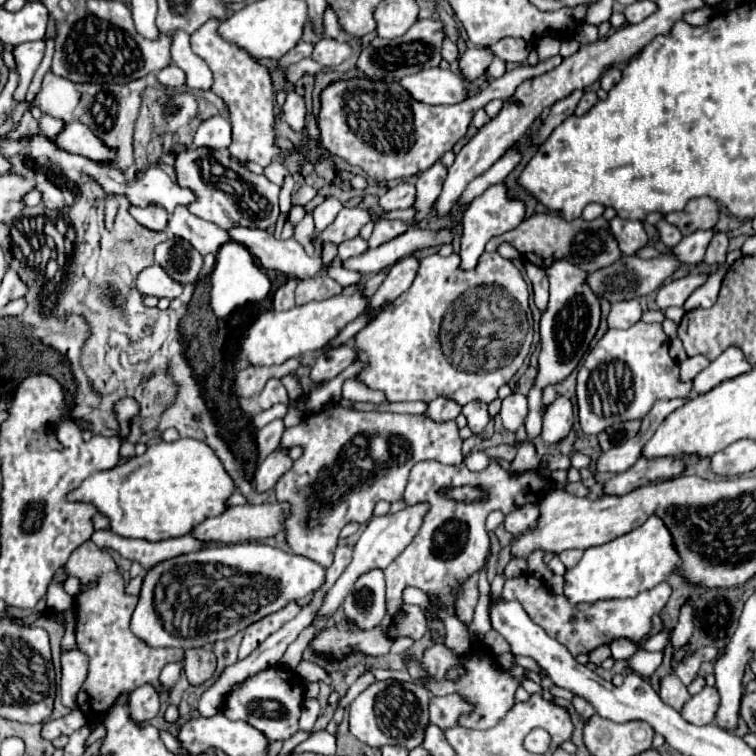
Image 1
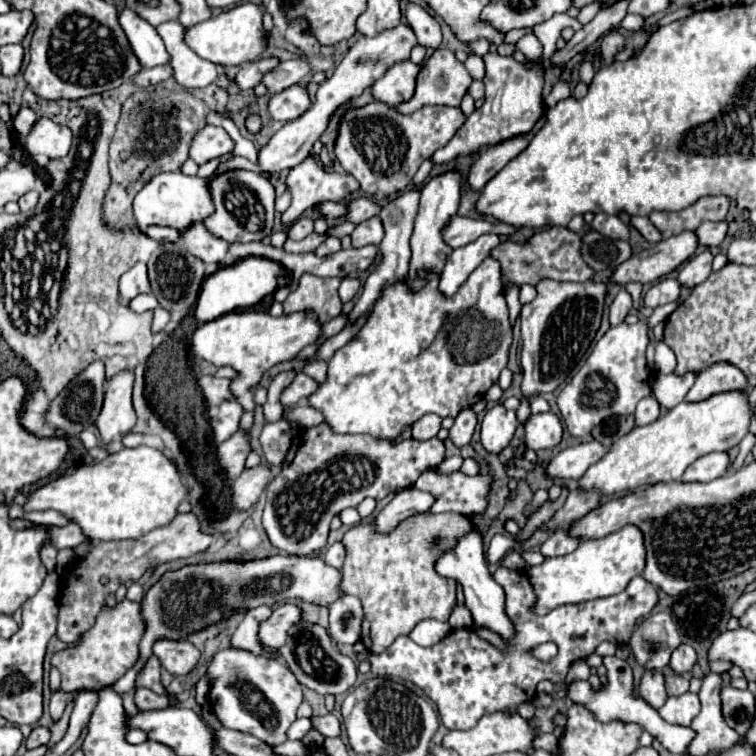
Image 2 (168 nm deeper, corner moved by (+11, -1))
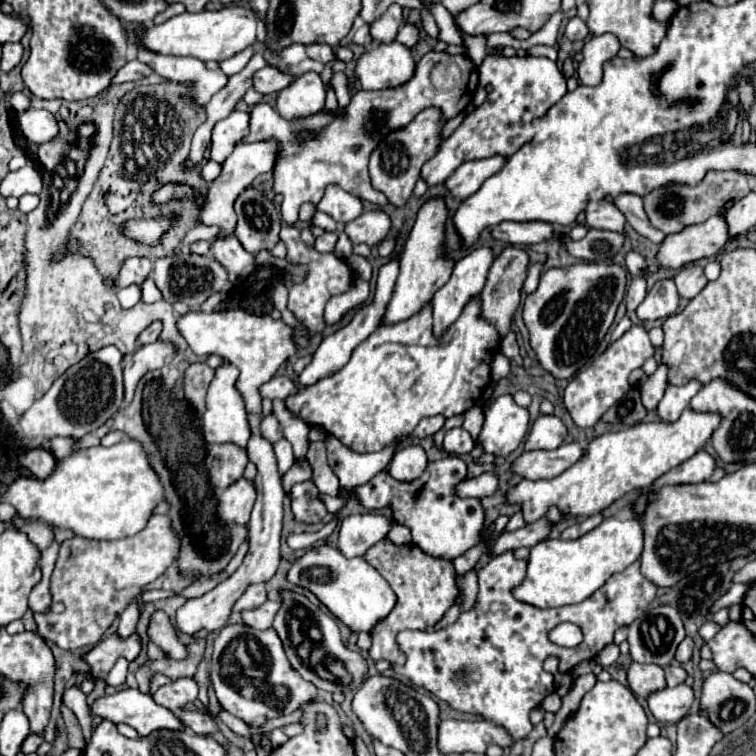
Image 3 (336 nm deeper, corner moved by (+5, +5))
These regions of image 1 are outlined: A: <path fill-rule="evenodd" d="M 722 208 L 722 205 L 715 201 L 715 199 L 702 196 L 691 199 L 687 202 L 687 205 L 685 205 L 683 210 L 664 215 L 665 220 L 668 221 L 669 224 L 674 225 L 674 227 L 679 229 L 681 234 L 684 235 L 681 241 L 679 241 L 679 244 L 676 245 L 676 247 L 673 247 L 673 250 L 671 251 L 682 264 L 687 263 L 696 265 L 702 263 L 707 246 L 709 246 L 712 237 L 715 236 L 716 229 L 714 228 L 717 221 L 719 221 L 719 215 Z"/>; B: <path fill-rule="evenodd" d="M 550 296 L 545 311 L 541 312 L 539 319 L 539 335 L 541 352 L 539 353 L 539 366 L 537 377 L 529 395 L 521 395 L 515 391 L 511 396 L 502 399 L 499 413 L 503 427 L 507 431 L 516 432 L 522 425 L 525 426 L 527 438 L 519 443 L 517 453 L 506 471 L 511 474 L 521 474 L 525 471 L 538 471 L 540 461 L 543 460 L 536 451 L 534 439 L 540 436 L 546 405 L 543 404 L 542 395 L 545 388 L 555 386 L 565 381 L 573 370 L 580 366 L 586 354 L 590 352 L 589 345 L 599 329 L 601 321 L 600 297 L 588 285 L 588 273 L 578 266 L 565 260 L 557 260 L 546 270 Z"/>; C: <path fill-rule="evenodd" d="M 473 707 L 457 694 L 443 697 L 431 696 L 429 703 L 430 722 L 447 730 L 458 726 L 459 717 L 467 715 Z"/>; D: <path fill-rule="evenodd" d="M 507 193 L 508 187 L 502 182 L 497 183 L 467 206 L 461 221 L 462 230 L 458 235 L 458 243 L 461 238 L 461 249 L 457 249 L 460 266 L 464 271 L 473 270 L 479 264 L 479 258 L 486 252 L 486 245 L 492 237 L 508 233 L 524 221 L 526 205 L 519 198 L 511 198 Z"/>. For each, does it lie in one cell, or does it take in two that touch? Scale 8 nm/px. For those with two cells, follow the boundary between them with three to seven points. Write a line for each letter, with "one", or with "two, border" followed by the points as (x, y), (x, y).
A: two, border (713, 228), (695, 230), (684, 236)
B: two, border (527, 396), (527, 414), (523, 421), (524, 424)
C: one
D: one

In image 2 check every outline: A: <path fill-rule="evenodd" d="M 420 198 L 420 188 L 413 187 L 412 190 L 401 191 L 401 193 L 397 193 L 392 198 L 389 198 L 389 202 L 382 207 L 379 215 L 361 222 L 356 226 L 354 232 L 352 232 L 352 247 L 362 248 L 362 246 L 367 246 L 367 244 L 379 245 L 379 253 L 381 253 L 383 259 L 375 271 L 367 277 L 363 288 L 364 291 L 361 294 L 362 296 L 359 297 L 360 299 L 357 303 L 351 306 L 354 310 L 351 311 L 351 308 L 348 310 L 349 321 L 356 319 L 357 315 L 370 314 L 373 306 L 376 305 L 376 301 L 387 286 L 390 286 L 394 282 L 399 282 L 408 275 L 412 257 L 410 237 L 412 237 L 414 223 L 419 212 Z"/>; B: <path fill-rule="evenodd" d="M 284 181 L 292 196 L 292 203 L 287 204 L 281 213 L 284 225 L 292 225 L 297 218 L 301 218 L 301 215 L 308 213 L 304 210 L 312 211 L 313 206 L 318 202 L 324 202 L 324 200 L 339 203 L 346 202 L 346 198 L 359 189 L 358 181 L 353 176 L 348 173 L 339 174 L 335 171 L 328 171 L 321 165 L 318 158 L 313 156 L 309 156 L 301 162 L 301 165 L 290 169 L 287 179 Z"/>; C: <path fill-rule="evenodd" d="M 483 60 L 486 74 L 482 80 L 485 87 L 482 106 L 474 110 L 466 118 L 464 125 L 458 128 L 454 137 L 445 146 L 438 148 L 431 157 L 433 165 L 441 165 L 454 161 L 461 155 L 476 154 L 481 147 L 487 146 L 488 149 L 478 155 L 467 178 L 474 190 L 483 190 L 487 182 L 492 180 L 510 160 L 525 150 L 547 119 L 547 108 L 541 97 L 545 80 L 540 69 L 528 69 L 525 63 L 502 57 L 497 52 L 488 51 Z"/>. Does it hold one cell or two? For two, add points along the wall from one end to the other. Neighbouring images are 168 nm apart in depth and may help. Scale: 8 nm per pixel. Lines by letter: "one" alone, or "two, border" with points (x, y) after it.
A: two, border (379, 215), (384, 233), (379, 245)
B: one
C: two, border (545, 111), (528, 131), (512, 135), (487, 146)

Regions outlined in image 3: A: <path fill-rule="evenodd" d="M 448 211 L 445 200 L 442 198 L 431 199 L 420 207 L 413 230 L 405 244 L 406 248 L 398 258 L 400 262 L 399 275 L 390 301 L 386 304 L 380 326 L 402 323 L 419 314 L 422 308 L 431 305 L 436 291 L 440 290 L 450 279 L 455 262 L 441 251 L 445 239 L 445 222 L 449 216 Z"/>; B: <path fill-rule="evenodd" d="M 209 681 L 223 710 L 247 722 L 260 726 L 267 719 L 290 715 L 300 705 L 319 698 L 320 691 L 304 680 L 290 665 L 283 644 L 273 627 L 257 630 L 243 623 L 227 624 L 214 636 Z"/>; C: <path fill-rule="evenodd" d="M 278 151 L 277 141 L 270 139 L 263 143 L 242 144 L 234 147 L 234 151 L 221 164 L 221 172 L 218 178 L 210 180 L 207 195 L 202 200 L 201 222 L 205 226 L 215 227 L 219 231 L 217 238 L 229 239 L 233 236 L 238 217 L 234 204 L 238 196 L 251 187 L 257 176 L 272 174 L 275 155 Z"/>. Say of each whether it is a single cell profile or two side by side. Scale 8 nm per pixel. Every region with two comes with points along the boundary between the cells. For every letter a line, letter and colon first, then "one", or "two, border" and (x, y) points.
A: one
B: one
C: one

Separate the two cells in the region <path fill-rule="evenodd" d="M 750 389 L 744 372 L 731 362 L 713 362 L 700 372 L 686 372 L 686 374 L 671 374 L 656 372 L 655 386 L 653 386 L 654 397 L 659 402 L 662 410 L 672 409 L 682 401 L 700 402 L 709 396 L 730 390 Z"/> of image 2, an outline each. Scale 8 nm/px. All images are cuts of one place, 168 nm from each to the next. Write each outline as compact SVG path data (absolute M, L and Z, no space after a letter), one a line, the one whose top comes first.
M713 362L696 373L695 382L685 401L700 402L709 396L730 390L750 389L744 372L731 362Z
M692 371L686 372L686 374L656 372L655 386L653 386L654 397L662 410L672 409L680 402L685 401L685 396L692 388L695 378L696 373Z

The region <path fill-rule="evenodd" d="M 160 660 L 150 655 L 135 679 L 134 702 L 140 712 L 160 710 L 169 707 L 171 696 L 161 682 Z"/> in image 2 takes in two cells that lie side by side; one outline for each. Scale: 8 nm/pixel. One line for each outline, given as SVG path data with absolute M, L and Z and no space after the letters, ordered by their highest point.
M153 653L146 659L144 665L140 669L140 672L138 672L135 679L135 687L149 688L149 690L152 690L152 692L159 695L169 694L169 690L165 689L161 682L160 667L160 660Z
M137 688L134 692L134 702L136 708L140 712L146 712L151 710L160 710L169 707L169 702L171 701L170 694L159 695L149 690L149 688Z

